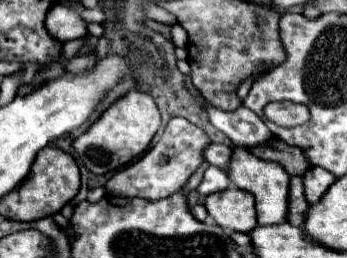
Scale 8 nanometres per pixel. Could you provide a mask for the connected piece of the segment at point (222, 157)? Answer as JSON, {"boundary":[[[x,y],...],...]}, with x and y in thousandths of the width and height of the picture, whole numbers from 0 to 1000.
{"boundary":[[[608,554],[597,578],[591,578],[591,616],[631,647],[631,655],[648,655],[654,663],[654,640],[666,624],[666,601],[671,601],[671,570],[654,570],[654,562],[625,562],[625,554]]]}

